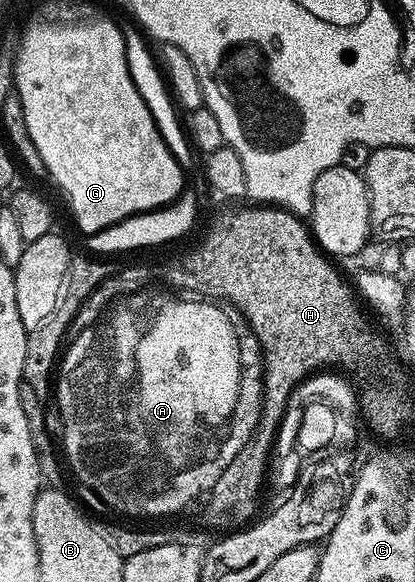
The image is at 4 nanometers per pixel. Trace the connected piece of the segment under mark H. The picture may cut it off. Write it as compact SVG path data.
M251 206L255 208L243 208L240 210L240 212L235 212L232 214L231 217L228 218L227 221L224 222L224 224L219 224L216 226L215 229L212 230L211 233L208 234L207 237L204 238L203 241L200 242L199 245L192 247L190 249L192 253L191 257L191 268L194 268L196 273L199 273L199 277L202 277L202 280L206 281L206 289L210 290L211 292L215 291L217 295L216 297L222 298L230 307L236 308L237 311L239 311L240 314L242 314L245 319L247 319L247 324L251 329L253 330L253 334L257 334L257 342L260 344L261 347L263 347L263 409L261 410L261 418L260 418L260 426L258 427L258 435L255 438L255 441L252 441L251 445L248 448L245 448L243 450L242 455L239 455L238 460L235 460L234 465L232 467L229 467L227 472L223 473L222 480L219 480L218 487L215 488L215 495L214 495L214 501L210 502L206 507L202 509L201 514L204 515L209 521L209 525L207 526L208 529L211 530L217 530L218 528L225 528L223 530L236 530L241 529L244 526L247 526L252 523L256 519L257 514L255 514L255 511L259 508L259 491L263 488L263 482L265 486L265 481L268 479L269 476L269 465L272 463L272 457L275 450L275 438L278 434L279 427L282 424L282 418L283 415L286 412L286 408L289 406L289 400L290 395L293 394L294 390L300 383L302 383L303 380L306 380L308 376L313 376L315 373L318 373L320 370L342 370L344 373L347 372L356 372L357 375L360 376L361 379L367 380L370 378L370 376L395 376L399 372L399 364L397 361L395 361L395 356L393 353L391 353L391 348L389 345L387 345L387 340L385 337L382 336L381 333L378 332L377 329L374 328L373 325L371 325L372 317L369 315L368 309L364 307L364 305L361 303L360 297L357 295L356 289L353 287L352 281L350 279L346 280L345 277L342 276L341 273L338 272L337 269L334 268L332 257L328 256L326 252L323 251L322 248L319 247L318 244L315 243L315 237L311 235L308 225L304 223L300 217L296 216L293 212L288 212L278 206Z

